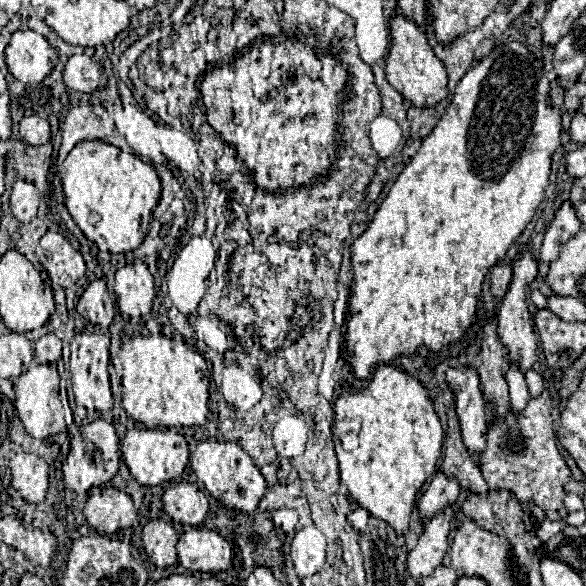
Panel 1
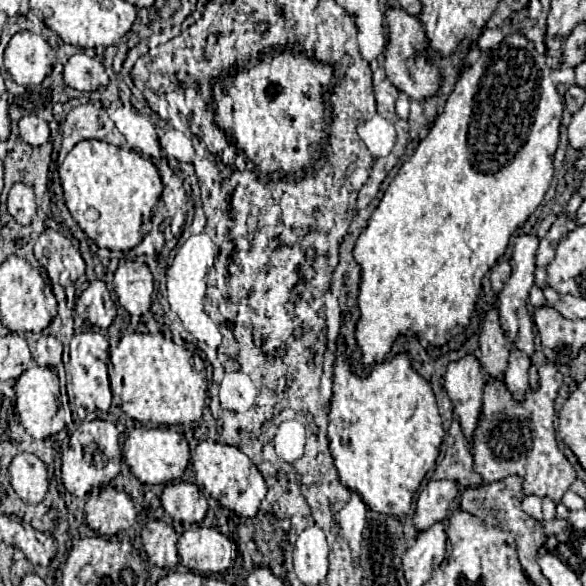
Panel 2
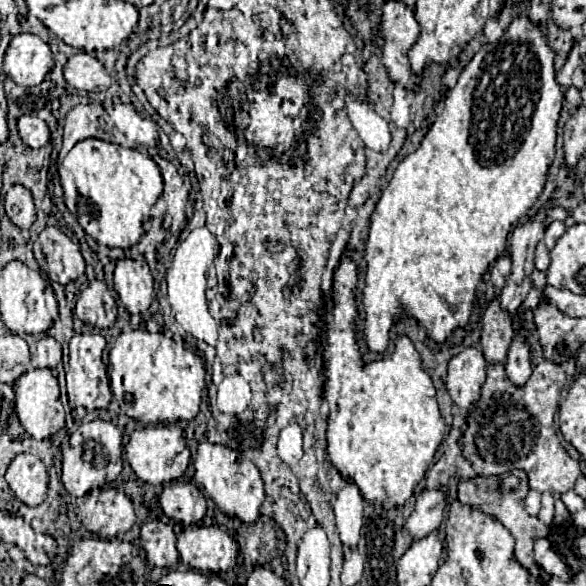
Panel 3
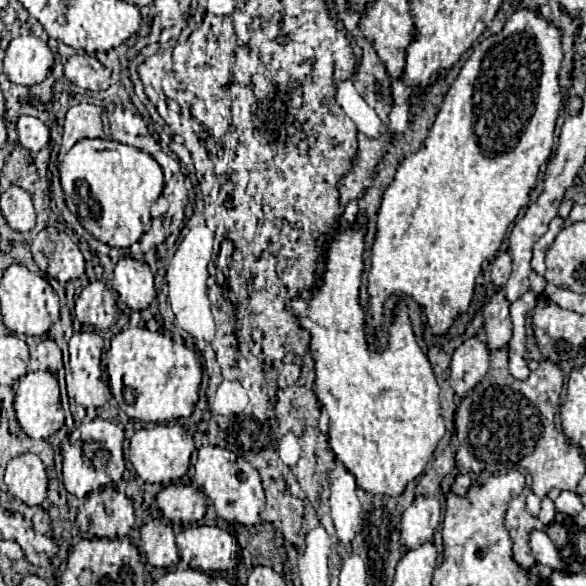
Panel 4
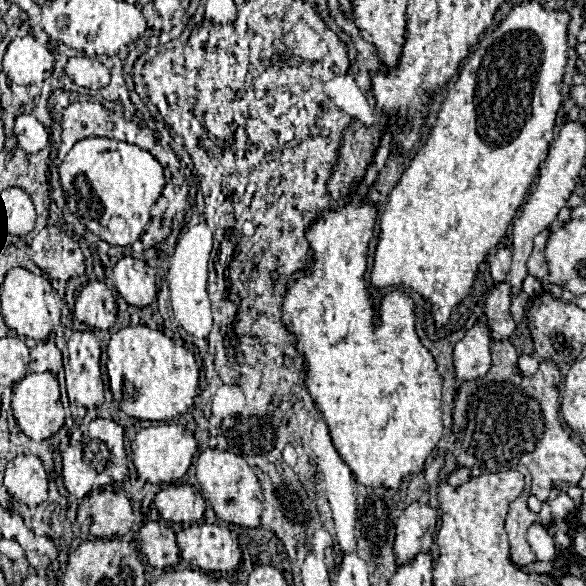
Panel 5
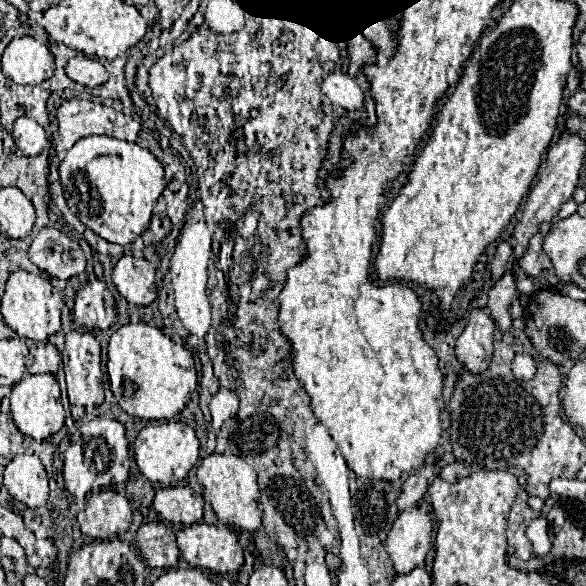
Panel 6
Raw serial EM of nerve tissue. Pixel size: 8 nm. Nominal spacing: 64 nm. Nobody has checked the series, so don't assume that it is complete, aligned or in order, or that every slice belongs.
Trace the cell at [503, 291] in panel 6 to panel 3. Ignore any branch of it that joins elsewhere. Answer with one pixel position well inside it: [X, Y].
[497, 330]

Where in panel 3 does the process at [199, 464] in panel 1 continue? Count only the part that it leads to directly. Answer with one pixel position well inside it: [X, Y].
[235, 485]

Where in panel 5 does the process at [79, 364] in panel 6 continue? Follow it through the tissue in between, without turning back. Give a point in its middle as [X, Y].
[84, 376]

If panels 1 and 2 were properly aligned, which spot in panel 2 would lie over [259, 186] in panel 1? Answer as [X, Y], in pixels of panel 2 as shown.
[259, 186]

